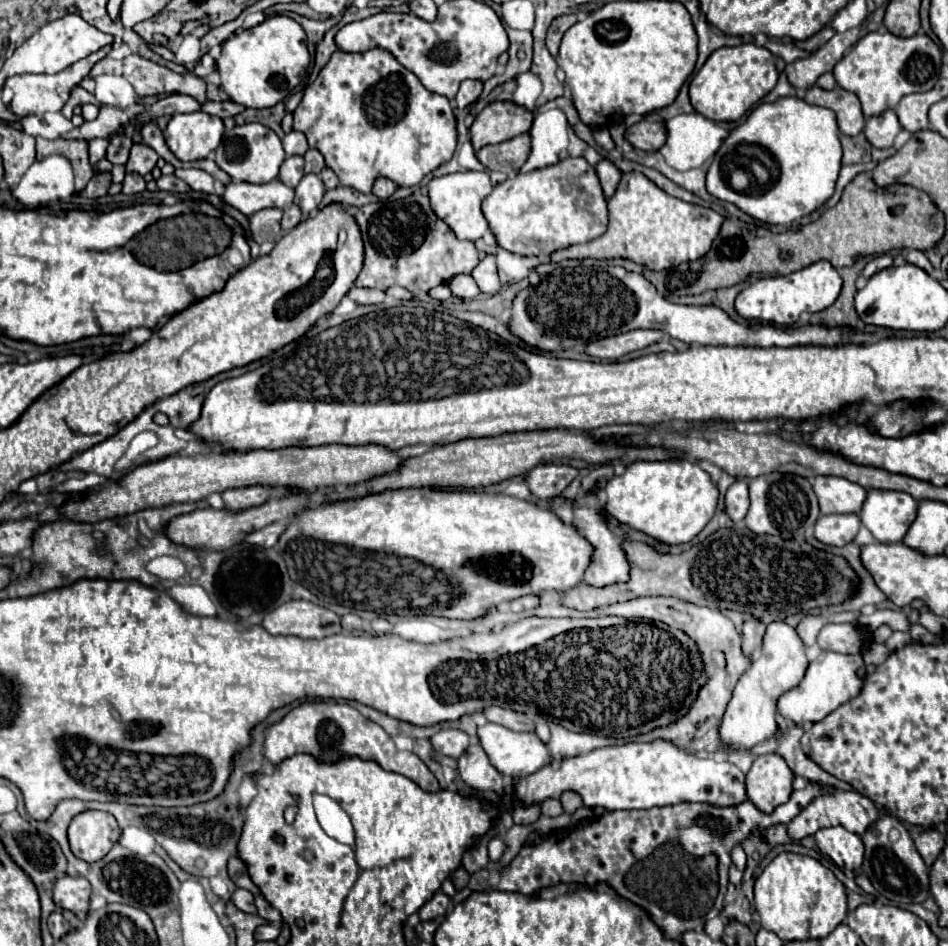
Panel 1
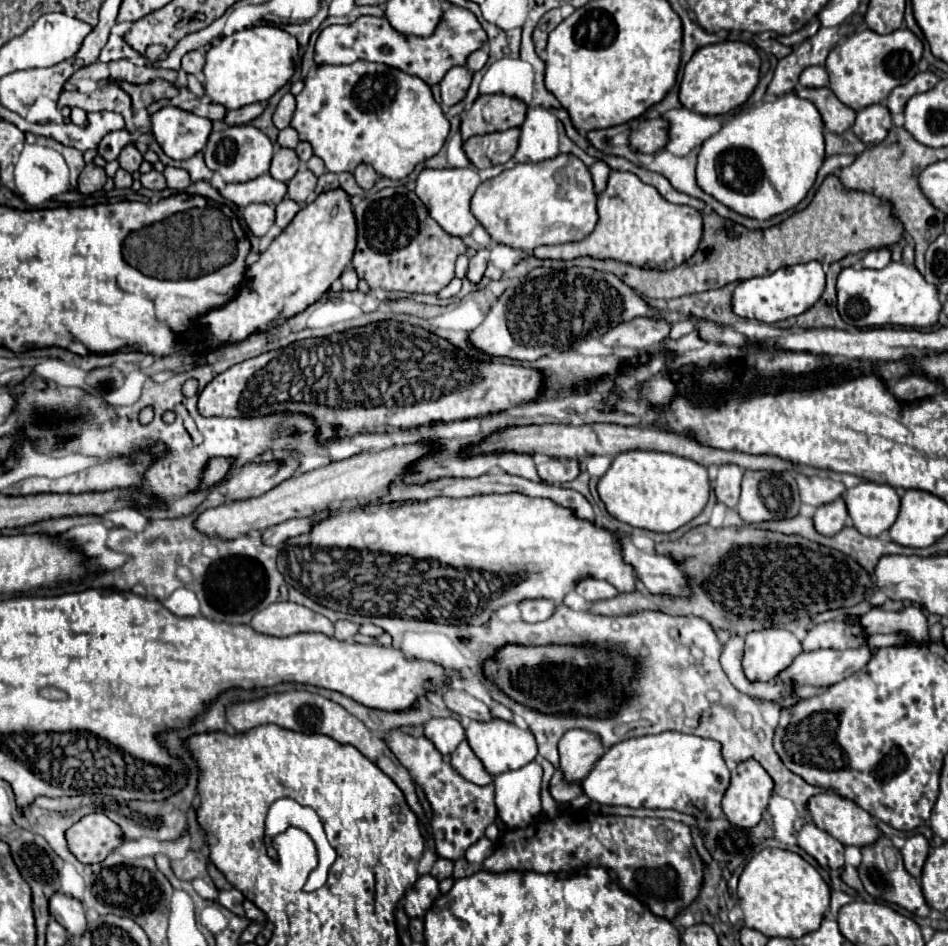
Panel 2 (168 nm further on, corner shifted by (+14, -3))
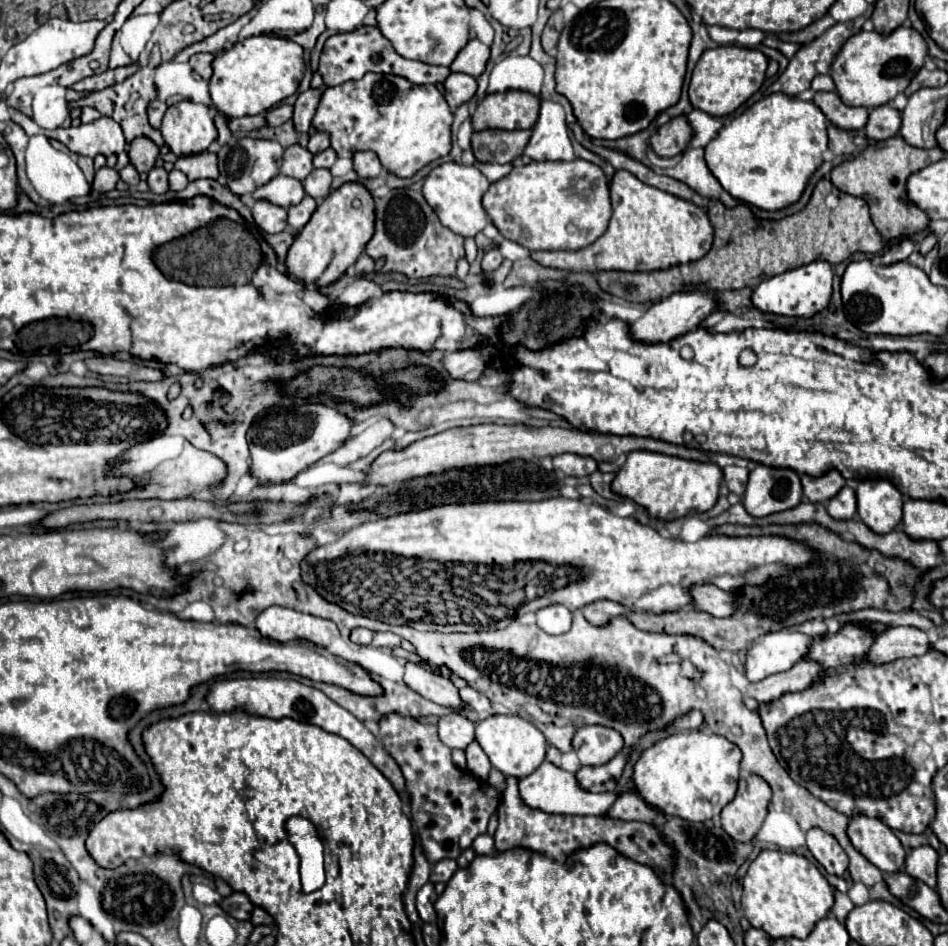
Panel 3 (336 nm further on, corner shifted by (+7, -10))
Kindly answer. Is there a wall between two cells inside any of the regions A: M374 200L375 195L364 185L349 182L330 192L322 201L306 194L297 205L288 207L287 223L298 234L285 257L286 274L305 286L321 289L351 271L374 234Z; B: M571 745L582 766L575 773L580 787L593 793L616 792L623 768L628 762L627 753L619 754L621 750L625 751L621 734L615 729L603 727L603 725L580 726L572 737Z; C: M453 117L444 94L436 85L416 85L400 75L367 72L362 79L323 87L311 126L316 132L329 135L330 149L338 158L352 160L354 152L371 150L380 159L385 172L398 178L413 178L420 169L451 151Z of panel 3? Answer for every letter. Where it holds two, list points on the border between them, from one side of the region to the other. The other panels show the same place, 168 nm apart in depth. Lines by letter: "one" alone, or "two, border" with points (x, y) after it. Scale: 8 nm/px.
A: two, border (319, 201), (310, 217), (299, 232)
B: two, border (618, 754), (603, 764), (582, 766)
C: one

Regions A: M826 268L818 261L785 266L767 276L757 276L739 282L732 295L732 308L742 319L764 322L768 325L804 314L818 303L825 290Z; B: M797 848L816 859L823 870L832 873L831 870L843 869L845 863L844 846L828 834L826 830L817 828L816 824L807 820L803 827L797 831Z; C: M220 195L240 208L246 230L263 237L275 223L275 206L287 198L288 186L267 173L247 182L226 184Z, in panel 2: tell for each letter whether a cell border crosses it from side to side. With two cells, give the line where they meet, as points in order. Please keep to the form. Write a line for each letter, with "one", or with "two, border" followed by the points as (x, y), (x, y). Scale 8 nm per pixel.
A: one
B: one
C: two, border (274, 207), (269, 203), (254, 202), (240, 208)

